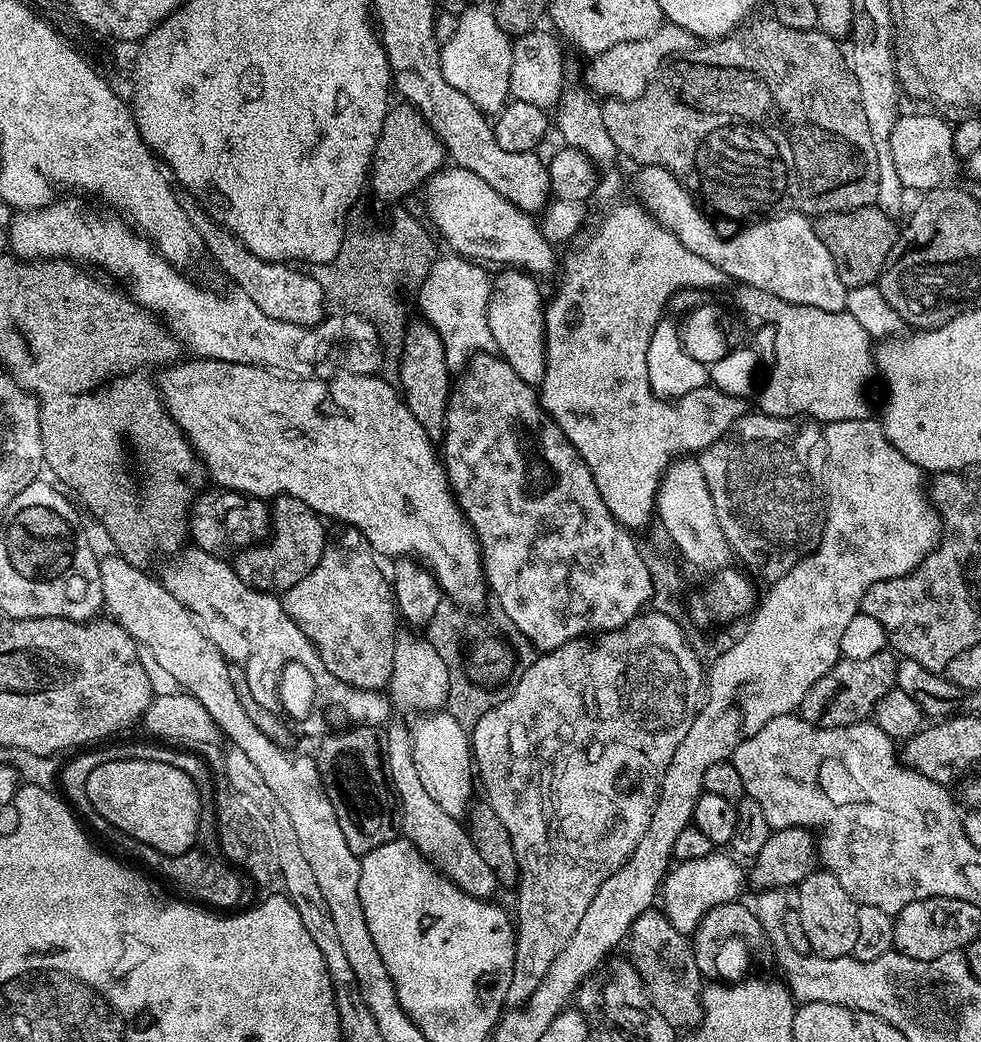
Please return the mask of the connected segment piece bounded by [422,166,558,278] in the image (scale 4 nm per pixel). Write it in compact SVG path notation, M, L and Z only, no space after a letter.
M444 166L423 185L423 192L428 216L432 219L431 227L440 231L441 238L452 247L449 249L455 255L489 265L504 264L500 266L523 270L540 278L557 271L557 249L543 236L539 223L529 213L502 198L498 190L493 190L477 174L466 168Z

